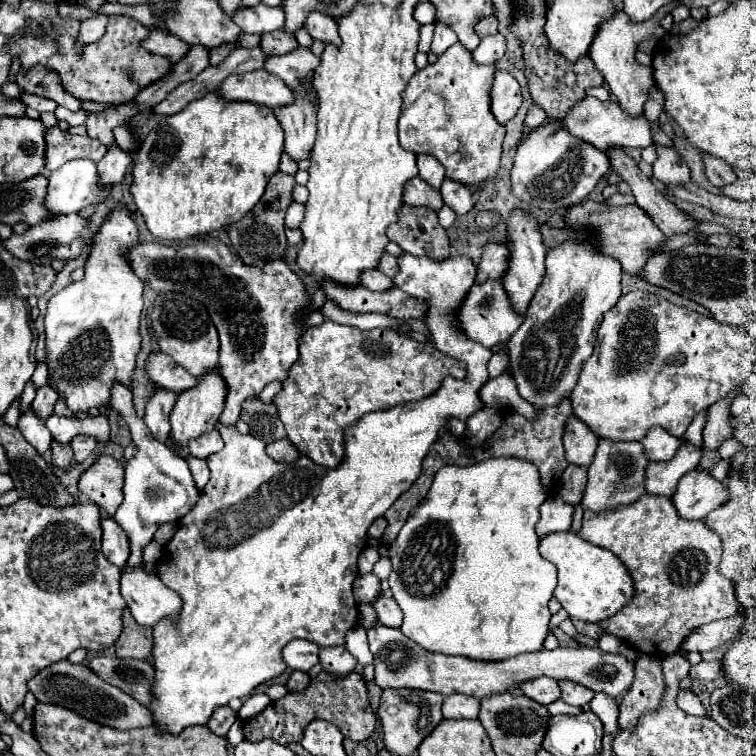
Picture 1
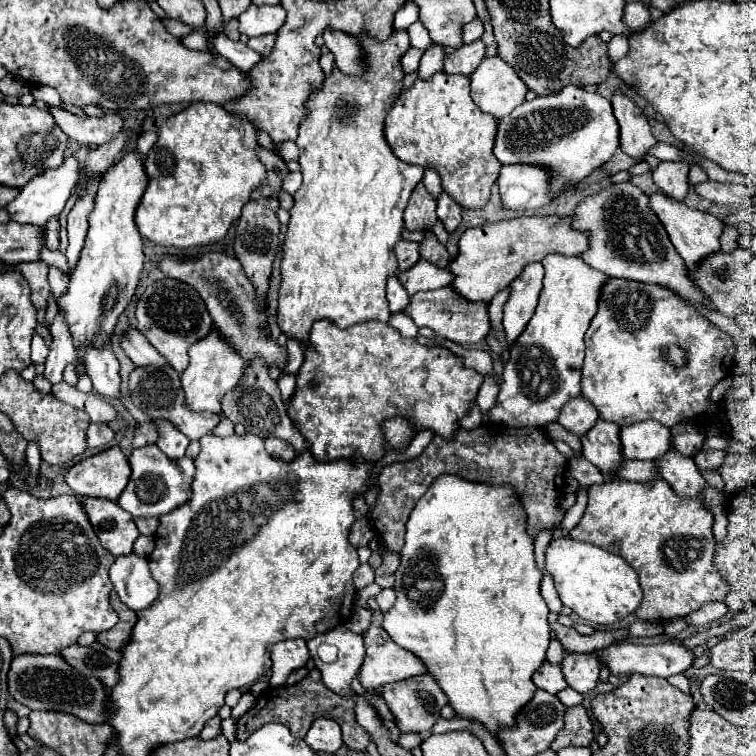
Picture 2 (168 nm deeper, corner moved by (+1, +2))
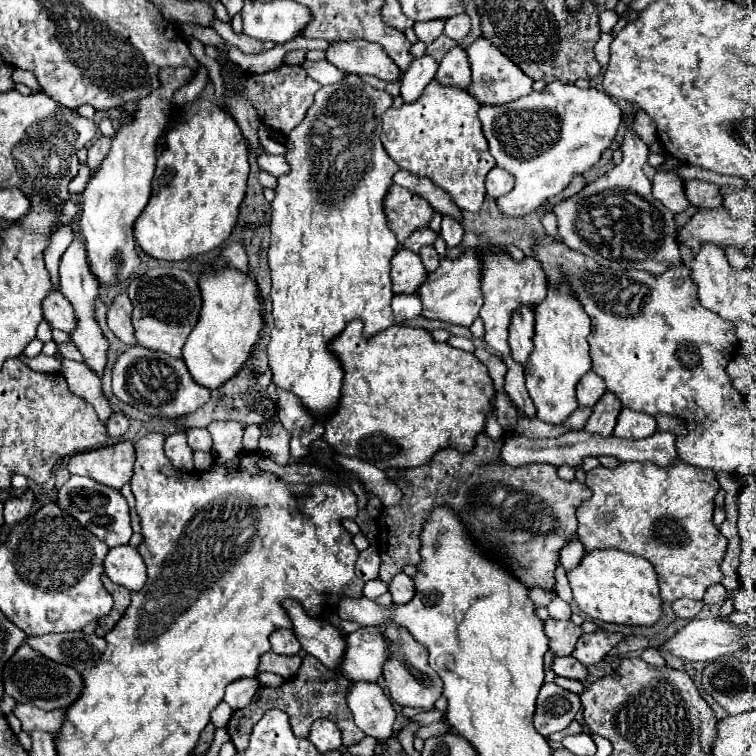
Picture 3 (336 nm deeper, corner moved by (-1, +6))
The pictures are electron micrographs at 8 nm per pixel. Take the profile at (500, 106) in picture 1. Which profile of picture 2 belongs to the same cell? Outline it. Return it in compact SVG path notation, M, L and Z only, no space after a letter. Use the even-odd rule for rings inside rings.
M498 56L482 58L480 66L470 74L470 86L474 104L496 120L518 108L528 92L514 68Z

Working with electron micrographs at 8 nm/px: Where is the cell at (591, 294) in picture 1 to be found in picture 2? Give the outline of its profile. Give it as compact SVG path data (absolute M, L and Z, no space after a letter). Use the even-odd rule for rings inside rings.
M557 253L548 254L546 258L542 260L542 266L544 266L544 288L542 288L542 292L540 292L538 308L536 308L536 312L534 312L530 324L526 326L526 332L522 332L522 336L518 338L518 344L514 344L514 346L510 348L510 362L506 362L506 366L504 366L504 374L502 374L504 384L500 386L498 404L496 404L496 408L490 410L490 420L492 420L492 422L504 424L504 426L512 426L512 428L520 428L520 426L534 426L534 428L540 428L540 426L544 426L544 424L548 424L548 422L554 422L554 420L560 416L562 406L564 406L568 400L572 400L574 396L580 394L582 362L584 362L584 334L586 334L586 330L588 330L588 326L590 326L590 320L594 318L594 312L596 312L596 308L598 308L598 292L600 292L602 284L604 284L606 278L608 278L606 274L602 274L602 272L590 268L588 264L584 264L580 258L570 258L570 256L564 256ZM532 346L542 348L544 352L532 352ZM498 406L500 406L500 408L498 408Z

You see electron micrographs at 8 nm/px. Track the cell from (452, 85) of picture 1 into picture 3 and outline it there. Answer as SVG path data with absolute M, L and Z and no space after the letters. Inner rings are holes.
M432 80L416 102L390 108L382 116L380 140L390 158L404 170L432 178L432 182L444 188L452 202L466 212L478 212L482 208L486 198L484 180L496 166L476 116L478 108L480 104L466 90L446 88L438 80Z

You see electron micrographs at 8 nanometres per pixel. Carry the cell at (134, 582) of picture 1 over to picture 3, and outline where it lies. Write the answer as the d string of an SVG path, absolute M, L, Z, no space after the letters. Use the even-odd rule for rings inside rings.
M130 544L110 548L104 560L104 572L112 582L132 592L138 592L146 582L146 564L140 552Z

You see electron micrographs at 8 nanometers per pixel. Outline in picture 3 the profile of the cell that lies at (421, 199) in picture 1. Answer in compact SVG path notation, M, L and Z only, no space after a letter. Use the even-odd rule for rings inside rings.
M394 184L384 200L390 228L394 230L400 244L418 228L428 226L436 210L418 194Z

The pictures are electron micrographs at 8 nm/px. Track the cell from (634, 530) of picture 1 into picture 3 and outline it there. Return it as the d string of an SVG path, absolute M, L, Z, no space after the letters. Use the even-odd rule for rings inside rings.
M622 462L614 470L602 466L590 470L586 474L586 486L592 490L592 498L576 512L578 538L586 550L616 548L652 562L658 574L662 602L674 602L682 596L702 600L708 586L722 582L724 574L720 572L720 564L724 560L728 540L712 522L712 500L720 488L714 470L696 468L686 462L676 462L670 468L660 468L652 462Z

